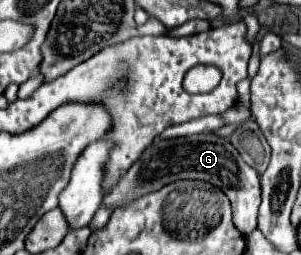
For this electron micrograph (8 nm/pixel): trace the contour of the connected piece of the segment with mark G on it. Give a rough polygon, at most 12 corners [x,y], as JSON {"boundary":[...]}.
{"boundary":[[218,134],[158,138],[104,206],[124,206],[176,180],[204,180],[250,234],[258,172]]}

